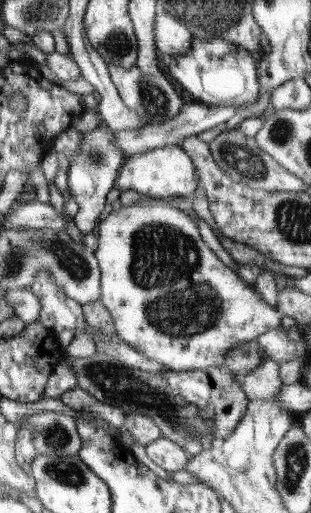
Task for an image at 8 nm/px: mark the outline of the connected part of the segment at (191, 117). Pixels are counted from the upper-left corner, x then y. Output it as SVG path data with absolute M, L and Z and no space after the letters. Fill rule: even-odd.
M190 103L184 104L182 111L172 117L172 119L162 123L160 125L148 124L146 128L142 130L126 130L126 132L115 133L115 146L121 148L125 154L137 155L138 153L145 153L153 148L162 148L166 145L174 145L184 140L186 137L192 135L199 135L205 131L208 131L216 126L220 126L222 123L227 123L230 118L236 116L237 108L234 106L212 106L204 105L203 103Z

